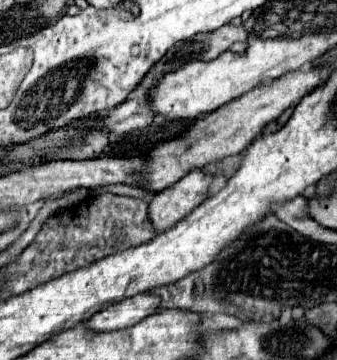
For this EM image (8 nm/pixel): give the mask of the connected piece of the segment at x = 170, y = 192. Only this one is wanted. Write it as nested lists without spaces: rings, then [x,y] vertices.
[[[193,171],[177,181],[173,187],[157,193],[151,199],[147,211],[155,233],[167,231],[169,227],[185,219],[197,205],[201,205],[207,197],[207,187],[211,181],[211,175],[203,171]]]

